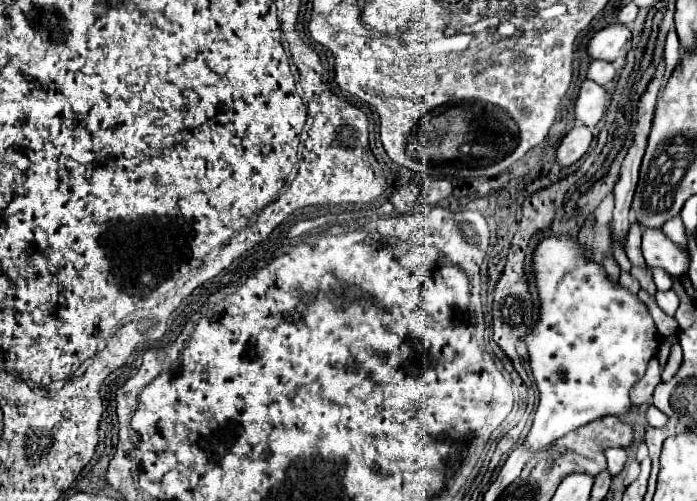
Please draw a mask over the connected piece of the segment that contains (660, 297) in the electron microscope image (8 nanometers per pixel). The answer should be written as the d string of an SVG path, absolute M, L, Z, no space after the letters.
M657 291L657 305L667 313L667 315L675 315L677 307L679 307L679 299L675 291Z

